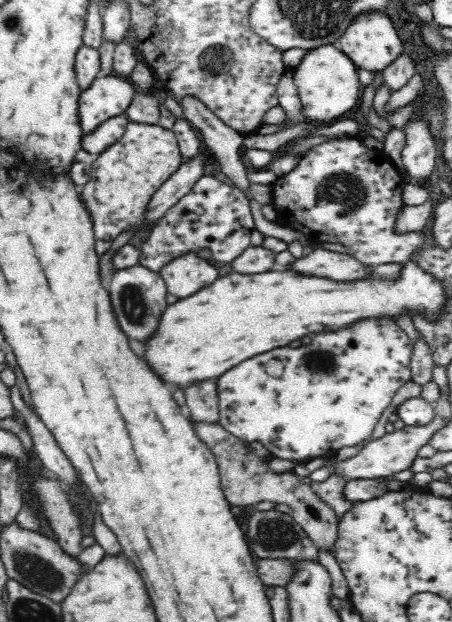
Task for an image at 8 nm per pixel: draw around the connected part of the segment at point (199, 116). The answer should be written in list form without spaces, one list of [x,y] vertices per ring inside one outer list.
[[[194,95],[183,96],[180,103],[183,115],[186,116],[186,119],[199,131],[199,134],[204,138],[204,142],[206,142],[208,148],[210,148],[209,150],[211,154],[213,154],[218,161],[218,164],[220,164],[220,171],[228,176],[232,185],[245,193],[245,197],[249,201],[254,200],[254,194],[250,189],[253,183],[248,177],[248,171],[246,171],[246,167],[244,167],[244,162],[240,159],[243,151],[242,143],[244,134],[227,126],[220,120],[220,118],[218,118],[218,116],[216,116],[216,114],[214,114],[214,112],[210,111],[210,108],[208,108],[200,98]]]

